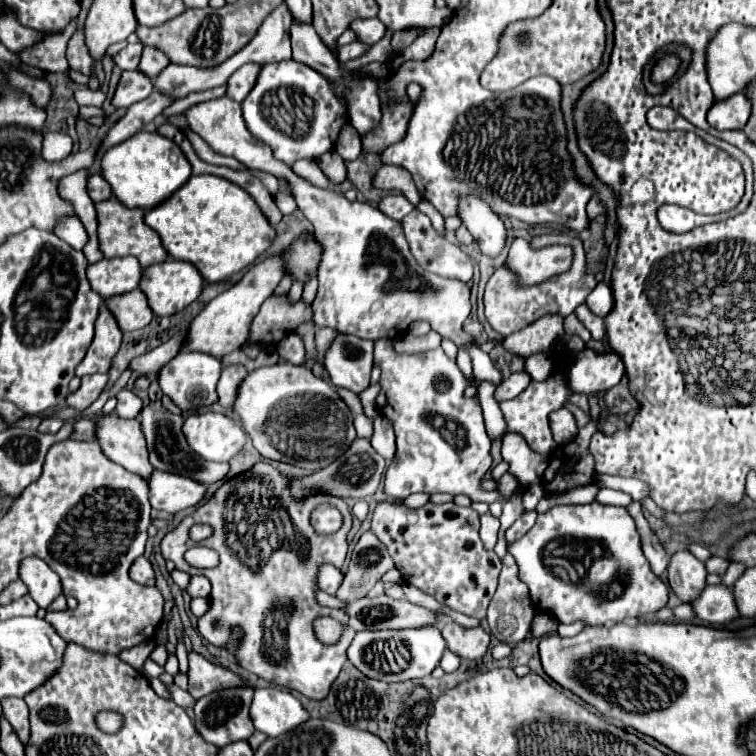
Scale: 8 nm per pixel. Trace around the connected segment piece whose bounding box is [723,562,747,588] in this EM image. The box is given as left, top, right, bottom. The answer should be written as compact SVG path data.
M731 562L731 566L727 568L727 572L723 574L723 584L725 586L729 586L729 588L733 588L733 584L741 578L741 574L747 570L747 566L745 564L739 564L739 562Z

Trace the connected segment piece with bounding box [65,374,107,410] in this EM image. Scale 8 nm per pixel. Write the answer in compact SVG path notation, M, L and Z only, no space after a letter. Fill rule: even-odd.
M107 374L83 376L81 386L67 396L65 404L71 406L73 410L83 410L83 408L87 408L89 404L93 404L99 398L99 394L103 392L105 384L107 384Z

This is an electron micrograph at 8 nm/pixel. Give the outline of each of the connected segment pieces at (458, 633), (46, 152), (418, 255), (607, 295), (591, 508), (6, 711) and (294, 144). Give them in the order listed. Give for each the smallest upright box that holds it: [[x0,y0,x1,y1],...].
[[441,622,491,660],[41,132,73,162],[401,210,473,282],[585,271,613,316],[507,502,669,626],[1,698,29,746],[243,60,347,166]]

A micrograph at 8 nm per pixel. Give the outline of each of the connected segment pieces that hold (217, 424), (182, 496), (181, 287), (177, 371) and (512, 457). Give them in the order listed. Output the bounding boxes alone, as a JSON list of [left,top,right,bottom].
[[183,412,247,462],[149,470,205,514],[139,258,205,316],[159,350,221,410],[501,434,547,490]]

